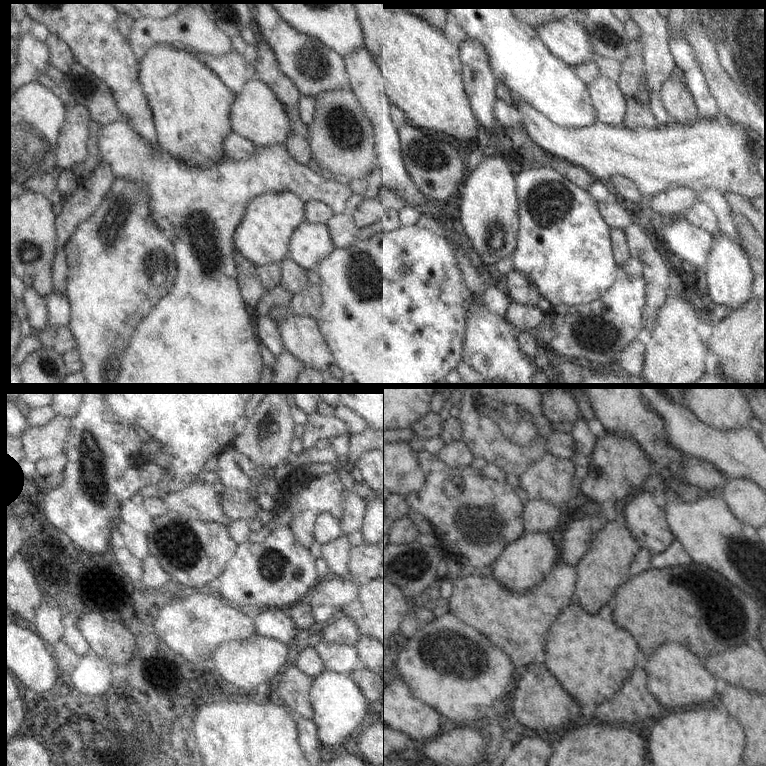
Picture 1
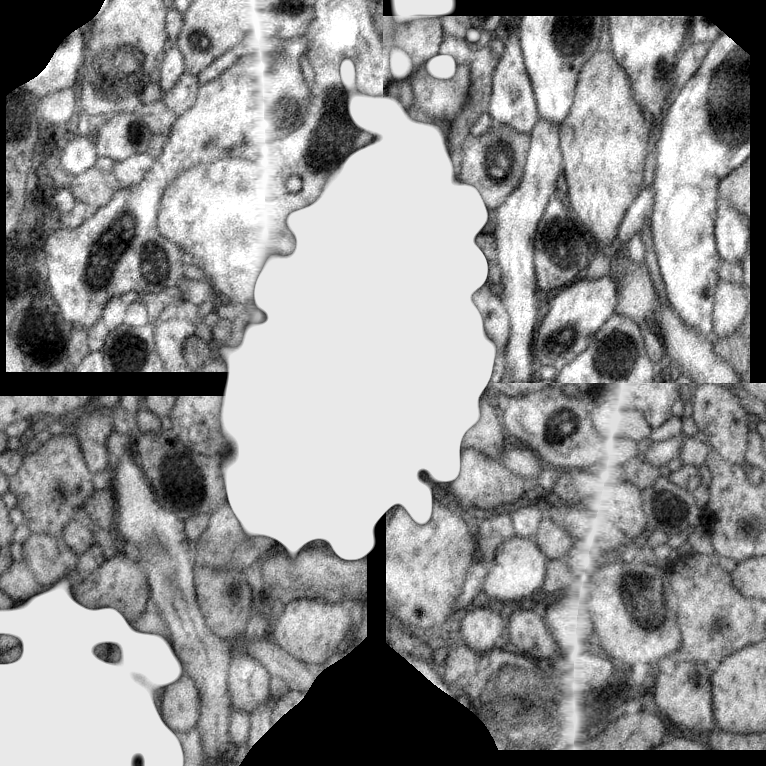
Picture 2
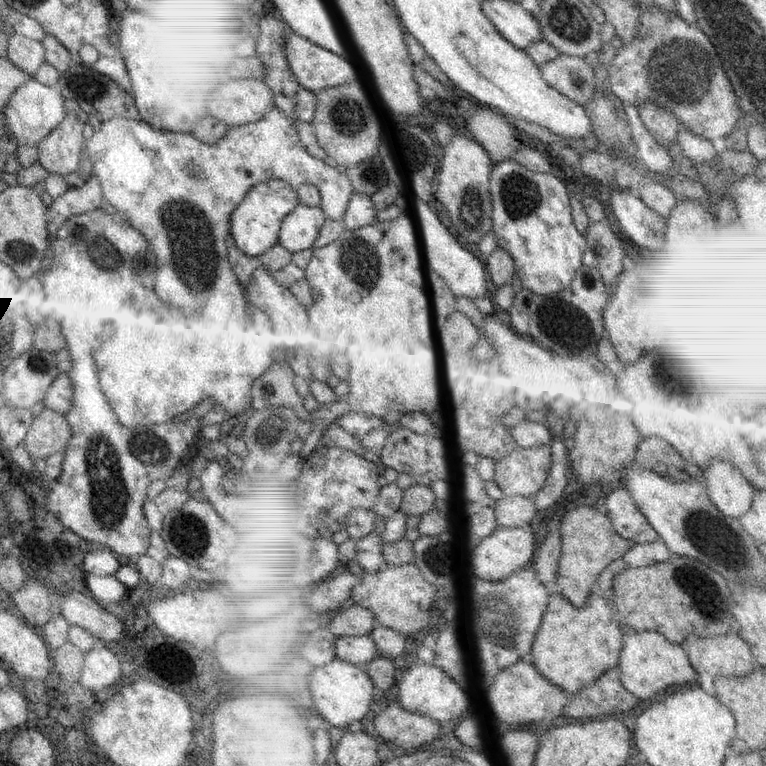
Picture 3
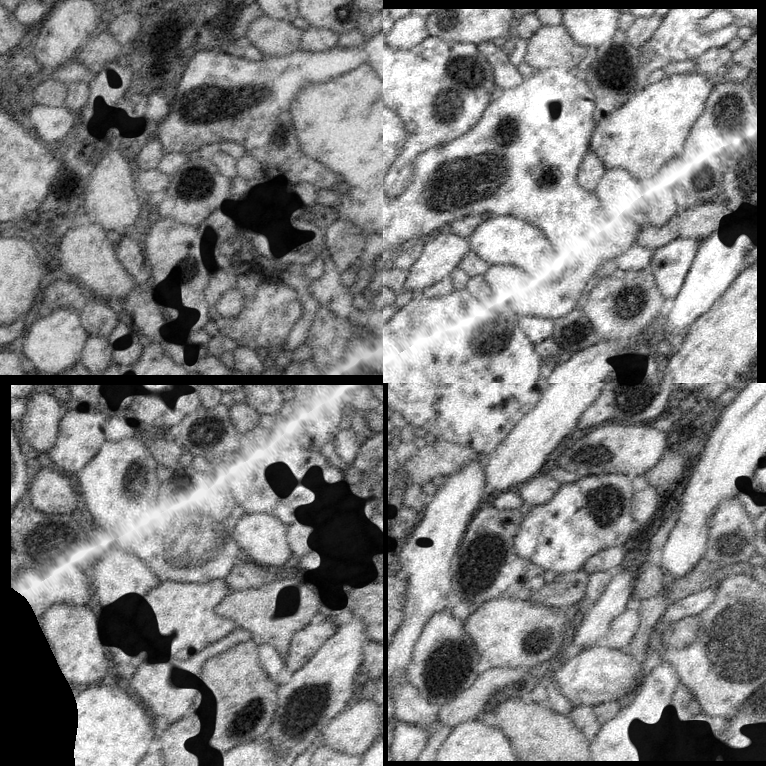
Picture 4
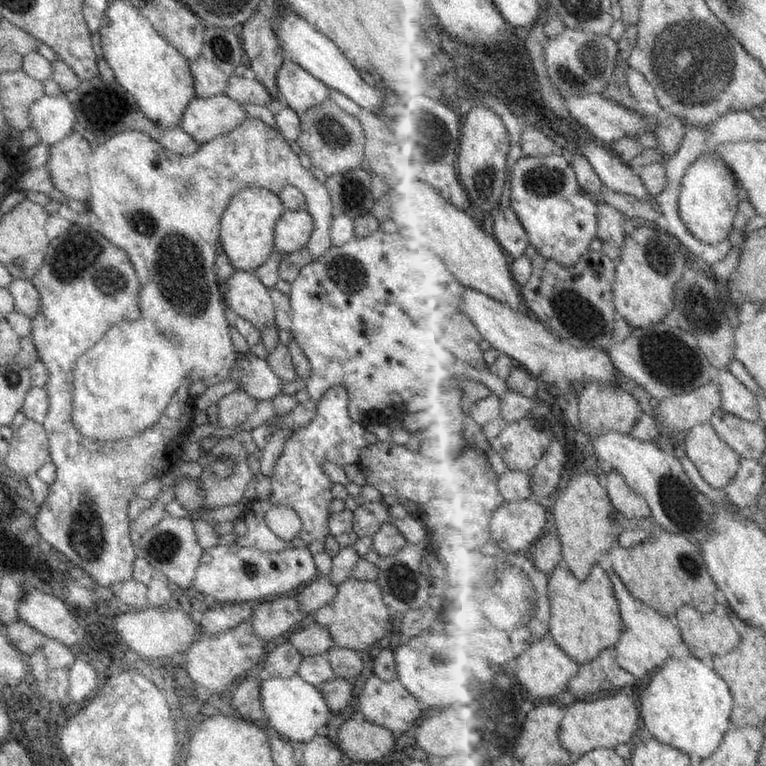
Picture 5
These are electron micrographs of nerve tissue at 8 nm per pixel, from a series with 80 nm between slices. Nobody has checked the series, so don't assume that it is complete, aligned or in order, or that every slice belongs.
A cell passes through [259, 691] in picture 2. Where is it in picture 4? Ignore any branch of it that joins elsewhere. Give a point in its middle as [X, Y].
[407, 740]

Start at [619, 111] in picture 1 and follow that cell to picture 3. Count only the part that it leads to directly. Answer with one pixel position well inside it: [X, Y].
[571, 76]

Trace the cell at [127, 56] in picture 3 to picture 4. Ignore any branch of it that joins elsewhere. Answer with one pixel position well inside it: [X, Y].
[650, 126]

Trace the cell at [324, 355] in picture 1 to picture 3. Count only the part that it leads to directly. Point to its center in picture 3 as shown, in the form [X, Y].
[286, 314]

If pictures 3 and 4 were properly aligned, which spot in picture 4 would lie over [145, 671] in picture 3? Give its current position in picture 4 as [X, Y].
[56, 165]

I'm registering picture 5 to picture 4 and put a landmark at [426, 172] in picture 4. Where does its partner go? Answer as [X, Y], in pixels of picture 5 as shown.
[170, 305]

